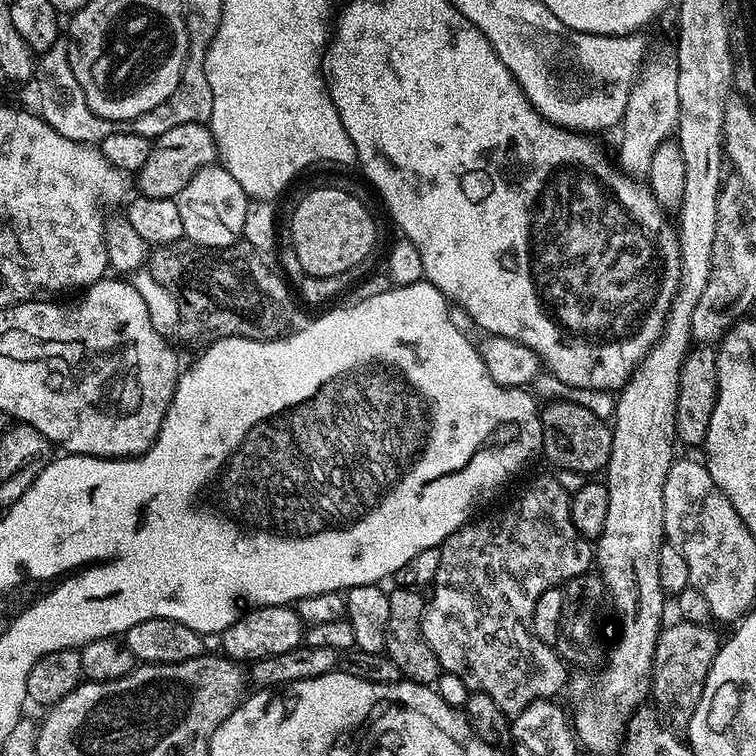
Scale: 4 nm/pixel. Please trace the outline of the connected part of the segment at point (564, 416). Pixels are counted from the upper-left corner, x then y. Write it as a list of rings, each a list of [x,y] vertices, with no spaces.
[[[549,399],[540,408],[542,422],[543,459],[565,468],[568,472],[600,472],[607,469],[612,449],[612,429],[599,420],[586,406],[578,406],[572,400]]]

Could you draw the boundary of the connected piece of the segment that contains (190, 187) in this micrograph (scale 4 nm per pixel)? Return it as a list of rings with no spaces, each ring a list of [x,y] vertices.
[[[219,163],[194,174],[174,199],[182,214],[185,237],[201,248],[231,248],[243,237],[250,198],[242,186],[238,186],[234,174],[227,172]]]

